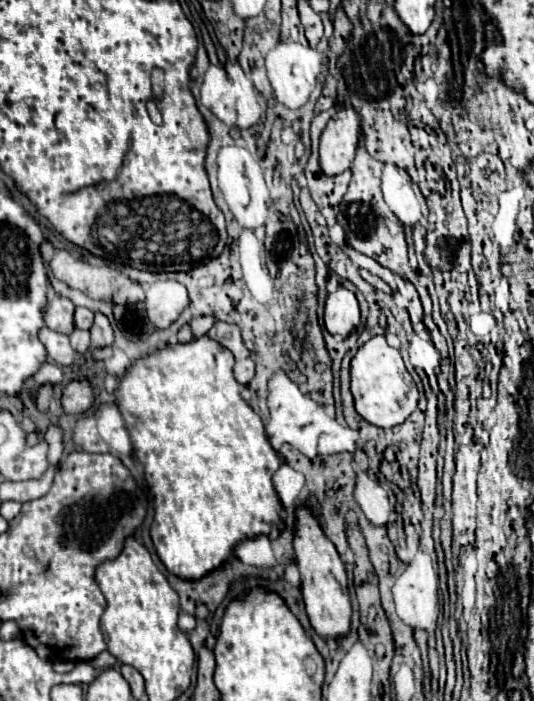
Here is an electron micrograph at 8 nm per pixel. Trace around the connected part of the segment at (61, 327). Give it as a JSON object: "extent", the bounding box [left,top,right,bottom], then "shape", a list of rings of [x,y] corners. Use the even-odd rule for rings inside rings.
{"extent":[44,292,74,334],"shape":[[[54,292],[48,296],[46,308],[44,308],[44,322],[48,328],[70,334],[74,330],[72,314],[74,314],[74,304],[68,298]]]}

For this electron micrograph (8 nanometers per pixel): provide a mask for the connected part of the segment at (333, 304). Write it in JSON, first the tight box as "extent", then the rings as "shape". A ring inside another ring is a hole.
{"extent":[324,286,360,338],"shape":[[[340,286],[336,292],[328,294],[324,304],[324,326],[330,334],[340,334],[344,338],[360,326],[360,308],[350,290]]]}

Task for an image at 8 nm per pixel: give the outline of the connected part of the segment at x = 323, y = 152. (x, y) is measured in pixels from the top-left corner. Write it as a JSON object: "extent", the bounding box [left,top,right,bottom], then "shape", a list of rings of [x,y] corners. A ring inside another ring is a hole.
{"extent":[320,108,360,176],"shape":[[[340,108],[320,136],[320,168],[326,176],[342,174],[350,168],[358,144],[360,116],[354,108]]]}

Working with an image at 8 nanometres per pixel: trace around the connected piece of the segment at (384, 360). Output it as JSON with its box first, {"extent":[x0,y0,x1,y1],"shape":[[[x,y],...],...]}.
{"extent":[350,336,418,428],"shape":[[[372,336],[366,344],[360,346],[356,356],[352,358],[350,376],[352,376],[350,390],[354,396],[356,412],[370,424],[380,428],[392,428],[402,424],[416,410],[418,404],[416,384],[408,374],[400,352],[388,346],[384,336]]]}

